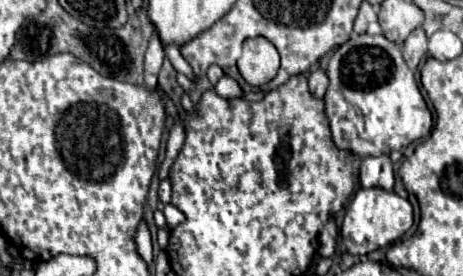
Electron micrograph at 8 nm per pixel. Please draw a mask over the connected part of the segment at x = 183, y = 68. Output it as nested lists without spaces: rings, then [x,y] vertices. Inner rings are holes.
[[[167,45],[164,51],[178,73],[186,75],[192,82],[195,80],[195,74],[191,66],[186,62],[180,52],[180,48],[176,45]]]

